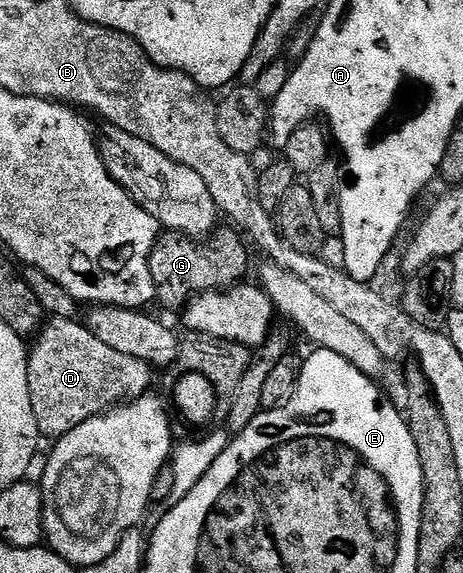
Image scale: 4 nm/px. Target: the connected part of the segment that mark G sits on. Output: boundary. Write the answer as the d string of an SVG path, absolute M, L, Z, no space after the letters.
M228 225L213 231L203 241L180 235L177 231L164 231L148 258L150 277L156 286L155 302L168 311L179 312L193 297L203 295L205 291L226 291L237 286L248 271L247 246L241 232Z

